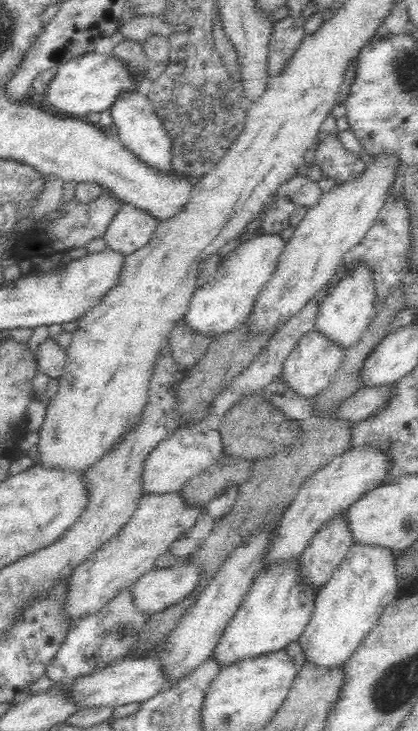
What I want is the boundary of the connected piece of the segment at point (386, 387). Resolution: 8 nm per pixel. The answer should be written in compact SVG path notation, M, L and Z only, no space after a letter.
M396 380L388 384L364 385L355 395L341 404L339 416L359 421L380 414L398 394L398 383Z

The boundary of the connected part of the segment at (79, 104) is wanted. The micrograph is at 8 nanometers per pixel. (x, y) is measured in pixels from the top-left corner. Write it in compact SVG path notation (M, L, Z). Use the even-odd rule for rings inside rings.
M98 51L86 52L59 64L59 73L51 80L42 103L52 105L58 112L69 114L73 117L84 117L90 113L102 113L112 108L122 95L137 93L138 84L146 80L146 72L147 70L139 70L139 68L135 68L127 60L116 57L114 52L110 55Z

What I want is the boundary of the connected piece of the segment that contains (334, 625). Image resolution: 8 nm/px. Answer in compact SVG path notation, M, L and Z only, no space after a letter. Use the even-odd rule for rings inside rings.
M375 542L352 543L328 582L322 585L315 613L298 640L305 658L322 666L342 664L349 659L364 634L378 622L384 607L400 595L394 551Z

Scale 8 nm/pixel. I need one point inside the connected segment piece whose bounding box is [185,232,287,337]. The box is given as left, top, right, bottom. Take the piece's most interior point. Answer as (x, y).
(227, 302)

